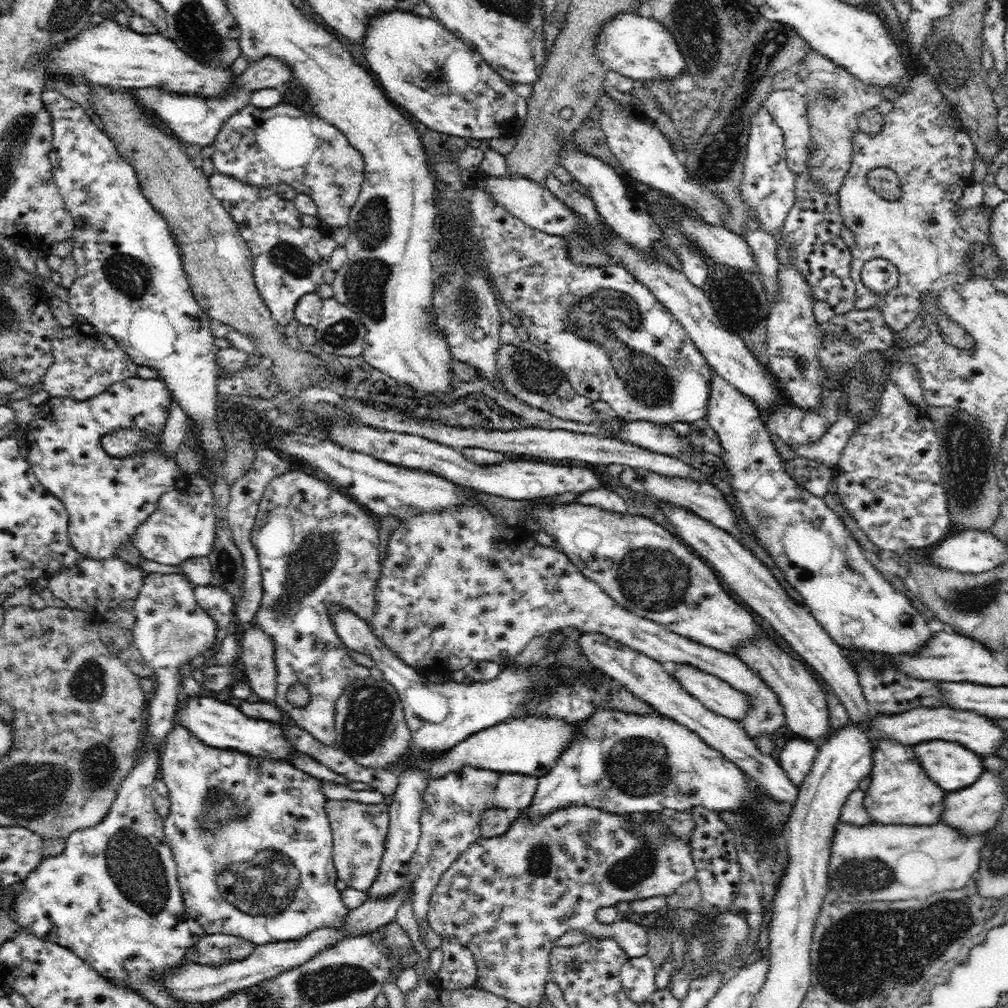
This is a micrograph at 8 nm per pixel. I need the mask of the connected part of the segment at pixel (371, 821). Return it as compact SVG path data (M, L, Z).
M327 799L324 806L333 835L333 863L338 879L344 880L347 887L364 891L370 890L378 878L382 854L390 822L389 806L386 803L364 804L351 800Z

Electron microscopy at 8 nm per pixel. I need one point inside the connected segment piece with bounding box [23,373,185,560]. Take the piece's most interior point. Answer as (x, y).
(107, 498)

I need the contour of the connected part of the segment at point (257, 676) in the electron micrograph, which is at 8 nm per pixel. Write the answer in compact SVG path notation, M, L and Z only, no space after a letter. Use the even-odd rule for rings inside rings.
M255 625L245 632L240 646L242 671L247 676L251 691L264 701L272 702L277 693L274 642Z

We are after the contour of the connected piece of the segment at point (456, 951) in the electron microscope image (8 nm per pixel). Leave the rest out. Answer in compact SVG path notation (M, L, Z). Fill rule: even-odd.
M455 936L442 938L443 962L436 979L444 989L466 990L476 985L477 966L472 951L462 946Z

